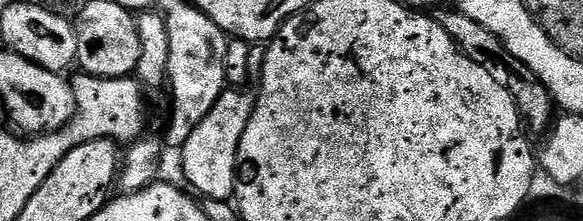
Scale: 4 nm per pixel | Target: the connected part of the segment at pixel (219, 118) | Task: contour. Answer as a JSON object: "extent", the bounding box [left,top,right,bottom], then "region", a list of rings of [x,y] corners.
{"extent":[183,87,255,201],"region":[[[228,87],[213,103],[213,111],[197,123],[193,135],[183,144],[183,177],[192,185],[200,198],[208,201],[231,201],[235,195],[235,169],[238,167],[237,155],[241,147],[241,135],[249,127],[249,119],[255,110],[254,92],[246,93],[243,87]]]}

